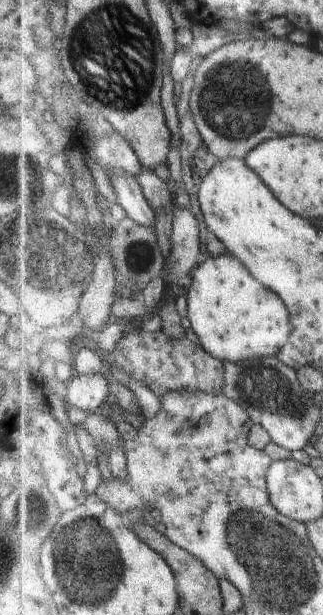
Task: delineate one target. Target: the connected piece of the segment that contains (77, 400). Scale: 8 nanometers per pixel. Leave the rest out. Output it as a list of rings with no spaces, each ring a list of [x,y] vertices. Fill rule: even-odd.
[[[95,373],[93,375],[81,375],[72,379],[69,390],[69,401],[73,407],[79,407],[83,411],[96,411],[105,406],[111,387],[105,373]]]

